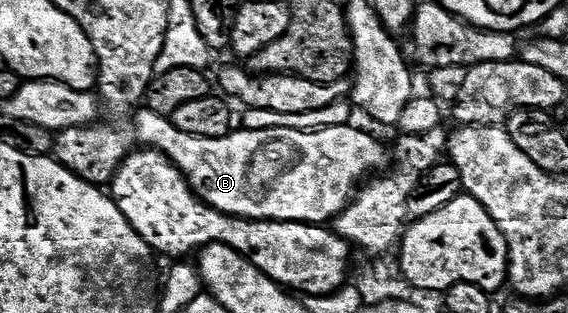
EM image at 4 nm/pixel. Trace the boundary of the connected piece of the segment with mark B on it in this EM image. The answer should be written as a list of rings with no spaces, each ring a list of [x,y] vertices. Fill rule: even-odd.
[[[149,109],[139,110],[134,117],[134,135],[142,142],[139,144],[143,148],[168,156],[178,172],[186,176],[191,191],[198,198],[203,199],[212,209],[225,215],[234,215],[237,219],[267,219],[270,223],[329,224],[351,202],[359,184],[371,173],[381,172],[381,167],[386,163],[386,151],[382,148],[381,141],[373,139],[368,132],[352,127],[353,125],[326,127],[315,131],[288,128],[266,128],[263,131],[234,129],[229,135],[219,139],[205,139],[180,133],[180,129],[172,125],[169,117],[152,113]]]

